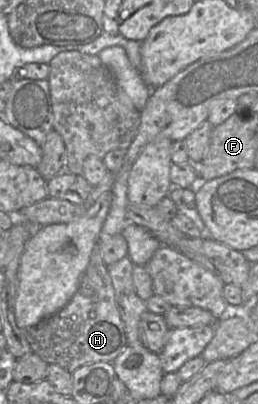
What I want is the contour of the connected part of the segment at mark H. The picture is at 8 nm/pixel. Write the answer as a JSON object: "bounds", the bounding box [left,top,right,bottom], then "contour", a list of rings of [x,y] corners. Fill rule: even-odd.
{"bounds":[25,244,128,373],"contour":[[[96,244],[79,288],[68,304],[36,325],[27,327],[25,336],[30,344],[32,353],[41,357],[48,365],[57,364],[71,373],[84,365],[97,362],[112,363],[124,351],[128,346],[124,324],[116,303],[115,290],[108,266],[102,260],[99,244]]]}

